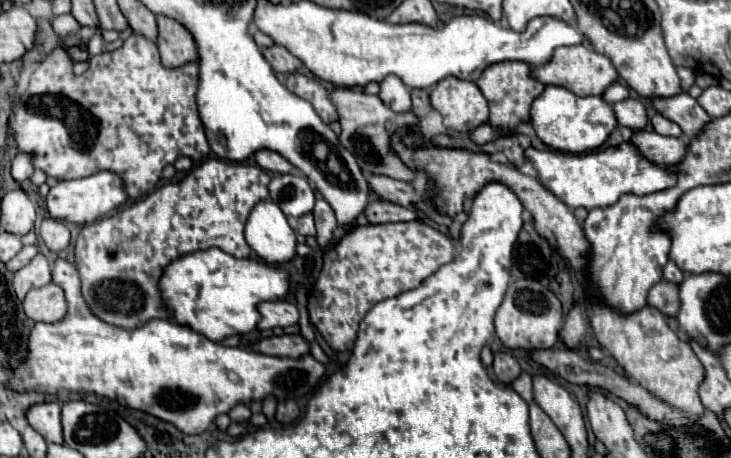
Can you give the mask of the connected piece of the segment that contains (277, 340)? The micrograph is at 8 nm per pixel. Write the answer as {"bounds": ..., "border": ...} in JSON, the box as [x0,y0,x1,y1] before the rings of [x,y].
{"bounds":[254,335,308,359],"border":[[[282,335],[282,337],[266,337],[256,341],[254,351],[274,357],[292,357],[298,359],[300,355],[308,353],[308,343],[302,339],[302,335]]]}

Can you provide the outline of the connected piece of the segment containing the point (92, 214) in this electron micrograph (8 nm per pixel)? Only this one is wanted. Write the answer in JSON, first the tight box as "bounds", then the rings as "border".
{"bounds":[48,171,128,223],"border":[[[100,171],[84,179],[72,179],[72,181],[60,181],[56,187],[48,193],[48,211],[54,219],[70,221],[70,223],[94,223],[102,215],[108,215],[112,209],[124,205],[128,201],[128,193],[124,189],[124,183],[120,175],[112,171]]]}

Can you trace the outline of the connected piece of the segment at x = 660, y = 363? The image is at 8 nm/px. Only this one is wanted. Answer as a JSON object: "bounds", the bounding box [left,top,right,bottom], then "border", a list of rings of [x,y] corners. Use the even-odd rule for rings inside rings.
{"bounds":[588,305,704,415],"border":[[[592,305],[588,309],[588,317],[598,343],[610,351],[632,379],[636,379],[654,397],[684,411],[686,415],[704,415],[704,405],[698,397],[698,387],[704,381],[704,367],[696,359],[692,347],[688,347],[688,343],[680,343],[676,331],[668,327],[660,311],[646,305],[632,315],[618,315],[604,305]]]}

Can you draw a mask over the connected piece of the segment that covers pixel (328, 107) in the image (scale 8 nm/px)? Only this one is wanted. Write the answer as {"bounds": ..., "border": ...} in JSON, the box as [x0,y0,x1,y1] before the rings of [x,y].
{"bounds":[286,73,338,125],"border":[[[290,73],[286,87],[294,95],[300,95],[308,103],[312,103],[312,107],[316,109],[316,113],[320,115],[320,119],[326,125],[338,121],[338,111],[336,111],[336,105],[332,103],[332,99],[330,99],[330,91],[318,79],[312,79],[312,77],[302,75],[302,73]]]}

